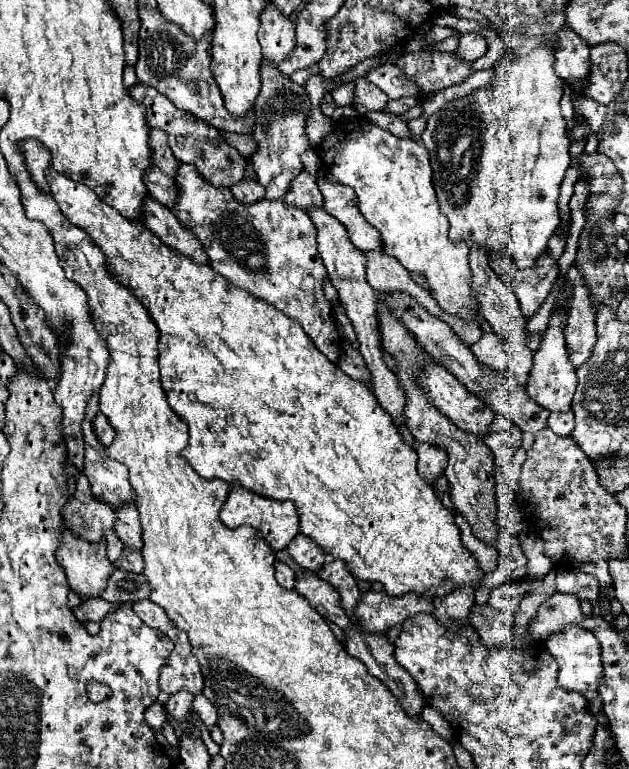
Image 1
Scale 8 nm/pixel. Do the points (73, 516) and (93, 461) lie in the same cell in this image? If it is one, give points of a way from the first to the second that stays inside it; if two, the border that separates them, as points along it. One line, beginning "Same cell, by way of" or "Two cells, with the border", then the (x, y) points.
Two cells, with the border (82, 471), (89, 480), (92, 496), (96, 500), (100, 500), (100, 502), (104, 502), (104, 504), (108, 504), (108, 506), (115, 509)

